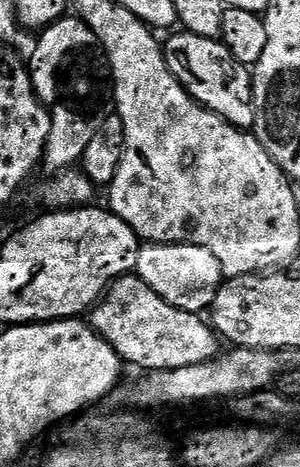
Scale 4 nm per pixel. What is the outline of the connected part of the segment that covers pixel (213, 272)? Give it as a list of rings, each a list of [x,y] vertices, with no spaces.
[[[150,242],[141,245],[134,272],[146,280],[146,284],[150,284],[150,288],[154,288],[154,292],[166,300],[166,304],[191,314],[200,314],[211,307],[224,278],[218,260],[214,260],[214,252],[186,242]]]

